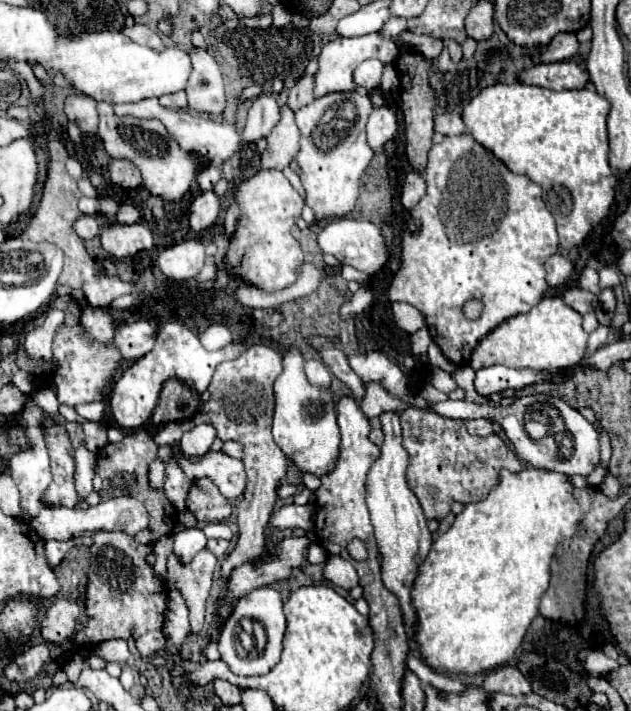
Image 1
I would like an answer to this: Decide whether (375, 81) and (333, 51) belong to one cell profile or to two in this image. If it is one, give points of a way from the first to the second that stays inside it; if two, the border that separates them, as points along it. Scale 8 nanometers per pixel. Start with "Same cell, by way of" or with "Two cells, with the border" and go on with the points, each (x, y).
Two cells, with the border (358, 86), (354, 80), (354, 72), (363, 61), (377, 58), (385, 65)

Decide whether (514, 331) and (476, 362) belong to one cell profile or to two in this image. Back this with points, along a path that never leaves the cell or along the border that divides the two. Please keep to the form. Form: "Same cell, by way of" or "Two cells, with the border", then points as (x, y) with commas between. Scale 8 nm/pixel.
Same cell, by way of (477, 359)

